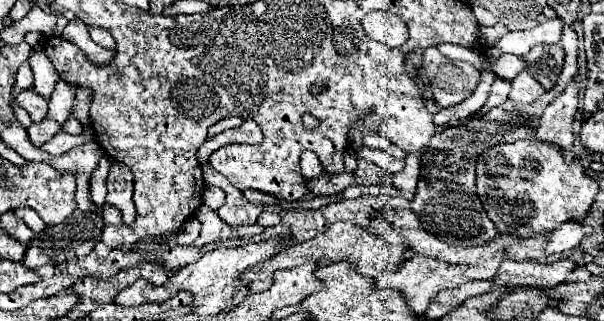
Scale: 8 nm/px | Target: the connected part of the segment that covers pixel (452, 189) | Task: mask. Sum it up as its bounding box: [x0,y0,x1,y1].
[411,107,535,247]

